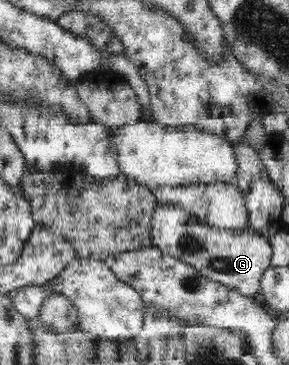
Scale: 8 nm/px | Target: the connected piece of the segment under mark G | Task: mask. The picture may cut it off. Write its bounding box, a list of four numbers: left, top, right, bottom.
[151,204,273,298]

